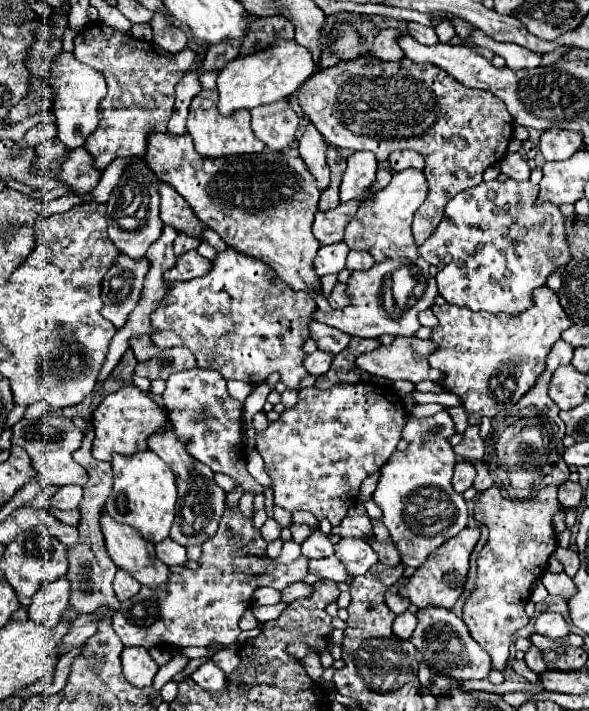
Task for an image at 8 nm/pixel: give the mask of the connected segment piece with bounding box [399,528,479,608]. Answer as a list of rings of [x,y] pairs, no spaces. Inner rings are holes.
[[[465,528],[461,530],[453,540],[447,540],[441,548],[429,554],[429,558],[417,568],[417,572],[409,578],[409,582],[399,588],[401,596],[407,596],[411,604],[417,608],[425,606],[443,606],[443,608],[453,608],[457,598],[463,592],[465,576],[469,570],[469,556],[479,540],[479,528]]]

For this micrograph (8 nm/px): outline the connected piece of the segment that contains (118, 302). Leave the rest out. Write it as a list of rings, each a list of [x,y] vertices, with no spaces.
[[[119,254],[115,264],[109,268],[101,282],[101,314],[111,320],[117,328],[121,328],[133,308],[137,306],[139,294],[143,290],[143,280],[149,270],[149,258],[129,258],[127,254]]]

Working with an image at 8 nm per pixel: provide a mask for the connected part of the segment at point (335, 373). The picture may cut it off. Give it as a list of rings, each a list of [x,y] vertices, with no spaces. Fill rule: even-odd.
[[[351,338],[349,346],[337,354],[333,358],[333,364],[329,368],[329,372],[325,376],[319,376],[317,382],[315,382],[315,388],[319,390],[327,390],[331,388],[333,384],[343,384],[343,382],[349,382],[349,384],[355,384],[355,382],[365,382],[363,380],[363,372],[357,370],[355,366],[355,358],[363,352],[371,352],[375,350],[377,346],[381,346],[381,340],[379,338],[373,338],[373,340],[357,340],[357,338]]]

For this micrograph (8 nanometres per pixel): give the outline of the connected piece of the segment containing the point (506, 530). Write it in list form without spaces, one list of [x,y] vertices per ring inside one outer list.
[[[491,486],[481,492],[475,504],[475,520],[487,526],[489,540],[477,556],[475,590],[465,600],[463,620],[469,626],[473,640],[491,656],[493,668],[499,672],[507,666],[509,646],[515,632],[529,622],[529,616],[525,614],[529,586],[545,574],[547,560],[557,548],[557,536],[551,520],[559,510],[557,486],[547,486],[527,500],[503,498],[499,486]]]

